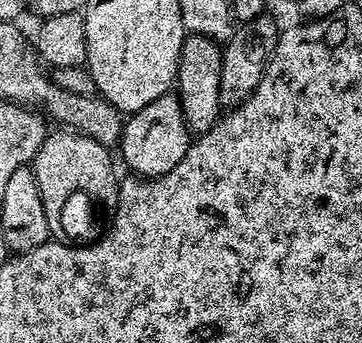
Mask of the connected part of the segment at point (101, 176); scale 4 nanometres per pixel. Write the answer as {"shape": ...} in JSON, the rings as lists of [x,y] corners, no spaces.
{"shape":[[[72,130],[50,131],[43,146],[35,154],[32,170],[35,182],[39,182],[39,198],[43,198],[43,214],[47,214],[47,226],[50,237],[64,237],[62,227],[63,206],[67,198],[76,192],[82,192],[98,205],[106,204],[109,210],[116,209],[117,199],[121,193],[121,180],[113,169],[114,153],[103,147],[95,138],[87,138],[82,132]]]}

